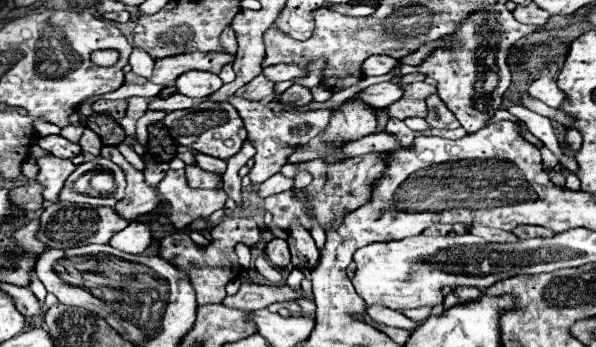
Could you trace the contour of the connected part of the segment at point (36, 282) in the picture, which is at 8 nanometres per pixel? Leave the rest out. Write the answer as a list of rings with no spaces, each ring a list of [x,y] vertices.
[[[32,271],[31,273],[30,288],[31,291],[33,291],[33,294],[37,297],[39,304],[41,305],[42,311],[45,313],[48,309],[44,302],[47,291],[43,286],[42,282],[37,277],[35,271]]]

